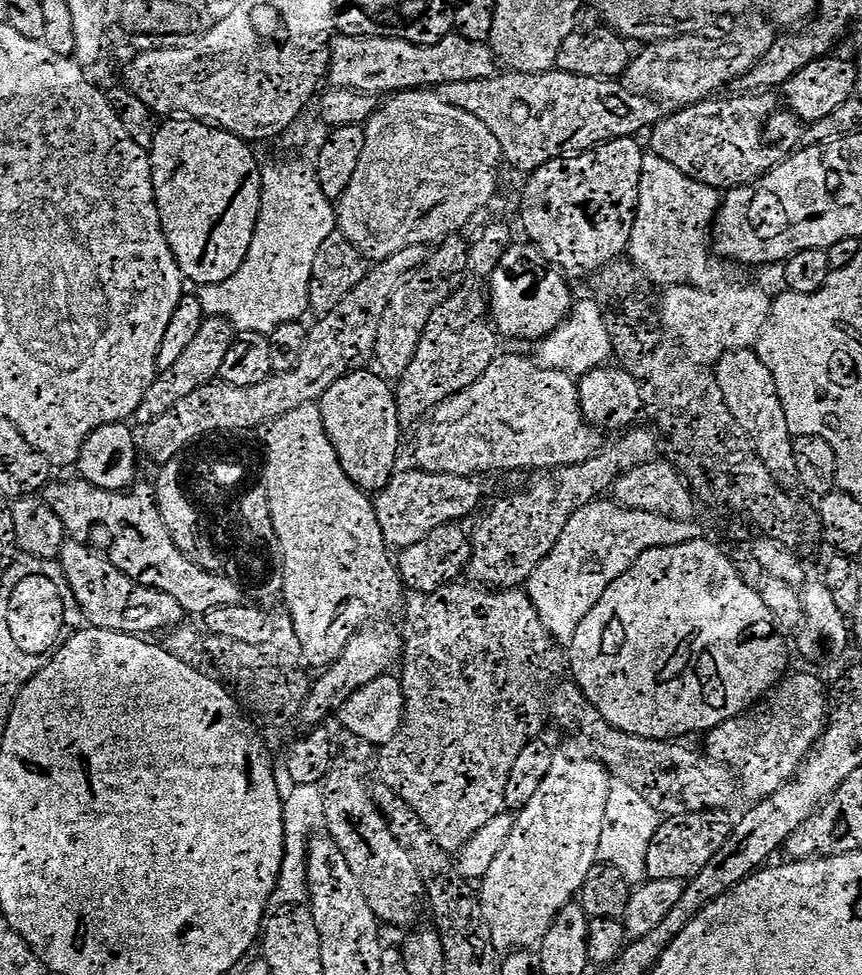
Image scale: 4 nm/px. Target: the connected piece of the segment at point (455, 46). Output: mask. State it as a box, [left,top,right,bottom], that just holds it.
[328,34,498,94]

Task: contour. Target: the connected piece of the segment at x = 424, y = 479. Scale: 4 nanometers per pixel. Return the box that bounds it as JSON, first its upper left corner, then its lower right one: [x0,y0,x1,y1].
[375,468,480,550]

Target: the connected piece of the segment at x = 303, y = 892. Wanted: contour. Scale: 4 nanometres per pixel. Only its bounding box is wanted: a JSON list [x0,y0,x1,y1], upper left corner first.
[267,784,325,913]

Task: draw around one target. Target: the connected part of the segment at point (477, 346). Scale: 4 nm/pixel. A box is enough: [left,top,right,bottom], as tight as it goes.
[394,281,498,421]

